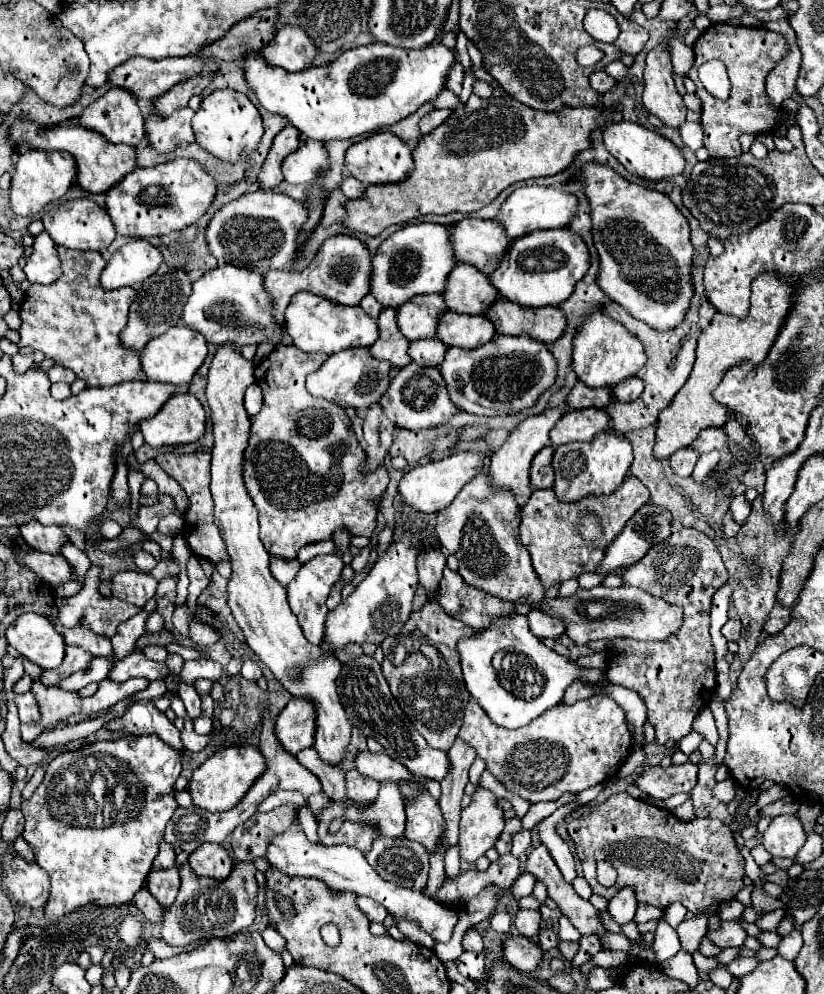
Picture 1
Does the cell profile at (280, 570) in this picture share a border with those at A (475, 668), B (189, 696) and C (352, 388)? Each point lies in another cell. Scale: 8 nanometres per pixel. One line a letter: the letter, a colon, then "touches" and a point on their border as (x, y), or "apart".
A: apart
B: apart
C: apart

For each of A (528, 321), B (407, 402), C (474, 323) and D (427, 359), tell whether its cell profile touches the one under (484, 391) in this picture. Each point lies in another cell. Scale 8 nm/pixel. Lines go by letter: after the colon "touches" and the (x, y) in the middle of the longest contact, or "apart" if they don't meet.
A: touches (524, 334)
B: touches (447, 389)
C: touches (473, 348)
D: touches (444, 357)

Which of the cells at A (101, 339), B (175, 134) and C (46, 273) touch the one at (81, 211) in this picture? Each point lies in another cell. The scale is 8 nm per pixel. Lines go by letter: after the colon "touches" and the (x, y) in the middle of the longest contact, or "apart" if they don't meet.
A: touches (77, 249)
B: apart
C: touches (50, 237)

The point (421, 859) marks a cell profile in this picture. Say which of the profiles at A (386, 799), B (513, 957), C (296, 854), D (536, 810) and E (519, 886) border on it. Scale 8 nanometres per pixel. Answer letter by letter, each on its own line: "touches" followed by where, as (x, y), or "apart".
A: touches (391, 836)
B: apart
C: touches (385, 879)
D: apart
E: apart

